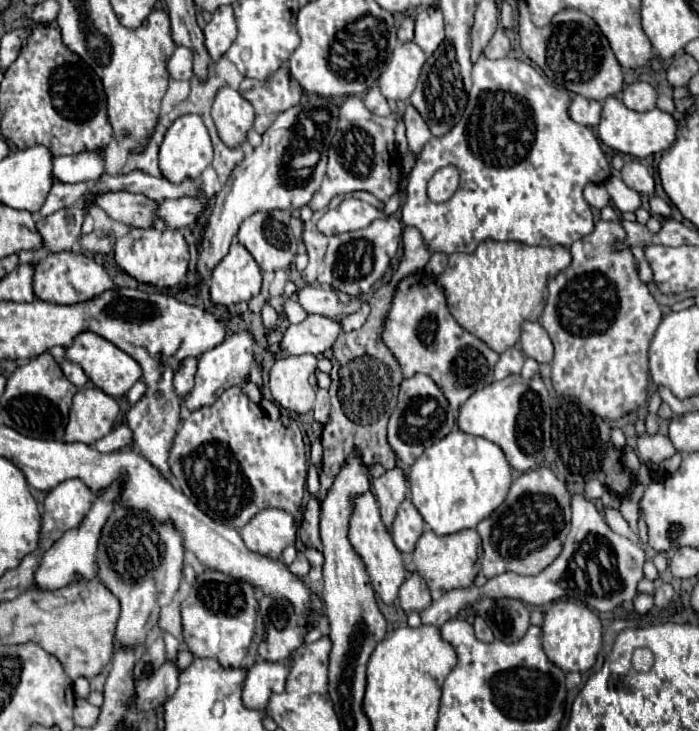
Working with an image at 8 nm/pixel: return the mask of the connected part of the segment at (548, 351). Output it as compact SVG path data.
M523 322L519 344L521 344L521 350L525 352L525 356L529 356L541 364L543 362L549 364L553 360L551 338L547 336L545 328L539 322Z

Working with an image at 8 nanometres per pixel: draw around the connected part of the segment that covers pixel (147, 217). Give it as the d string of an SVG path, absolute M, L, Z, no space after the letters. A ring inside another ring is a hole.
M105 192L95 196L95 204L101 206L113 220L137 226L137 228L149 228L155 222L155 208L159 206L151 198L143 194L131 194L131 192Z

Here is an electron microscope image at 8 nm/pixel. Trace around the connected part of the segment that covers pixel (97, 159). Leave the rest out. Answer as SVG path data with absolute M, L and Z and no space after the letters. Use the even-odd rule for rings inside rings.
M87 150L53 160L53 176L59 182L95 182L103 174L105 150Z

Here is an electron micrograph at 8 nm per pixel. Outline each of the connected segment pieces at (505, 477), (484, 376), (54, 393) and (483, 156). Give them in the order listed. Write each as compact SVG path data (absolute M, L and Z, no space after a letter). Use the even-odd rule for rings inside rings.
M453 428L441 442L425 448L423 456L411 466L409 488L415 508L439 536L475 528L499 504L511 486L511 466L505 452L479 436Z
M417 272L399 282L391 310L383 322L381 340L397 358L405 378L419 372L431 376L453 410L457 410L473 392L493 382L493 368L499 360L497 352L455 322L443 290L425 272Z
M49 352L33 358L25 366L19 366L7 380L5 394L1 398L3 424L29 438L63 440L63 432L69 418L71 398L77 388L63 376L59 364Z
M485 54L479 56L479 60L473 64L473 88L469 92L469 102L465 108L465 114L461 118L461 122L445 136L441 138L433 138L431 144L427 142L419 154L419 160L415 164L415 168L409 174L409 184L407 184L407 200L405 206L401 208L401 220L405 226L413 226L421 232L423 240L425 240L425 248L429 254L455 254L455 252L475 252L477 244L491 238L491 240L517 240L523 244L531 244L531 246L555 246L561 244L565 248L569 248L575 240L587 236L587 232L591 232L593 228L593 214L591 214L591 206L585 202L583 198L583 188L585 184L593 182L593 184L601 184L609 178L609 162L599 146L597 136L591 132L591 128L581 126L577 122L573 122L567 114L569 104L571 104L571 96L567 94L565 88L555 88L551 86L531 64L517 60L517 58L501 58L501 60L489 60ZM443 166L455 166L459 170L459 188L457 192L447 200L447 202L431 202L427 198L427 182L431 178L431 174L435 174L439 168Z

